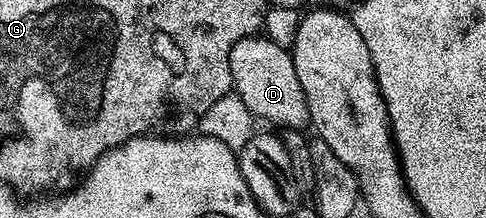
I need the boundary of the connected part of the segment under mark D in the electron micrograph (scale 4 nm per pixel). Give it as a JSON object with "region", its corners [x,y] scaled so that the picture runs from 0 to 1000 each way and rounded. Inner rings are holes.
{"region":[[[547,161],[502,170],[475,216],[471,284],[479,367],[477,422],[488,427],[492,454],[500,454],[500,472],[508,472],[508,509],[516,509],[531,560],[556,555],[558,569],[570,573],[562,583],[617,596],[626,596],[636,573],[632,454],[623,399],[615,399],[615,344],[607,344],[603,252],[593,220],[562,197]]]}

